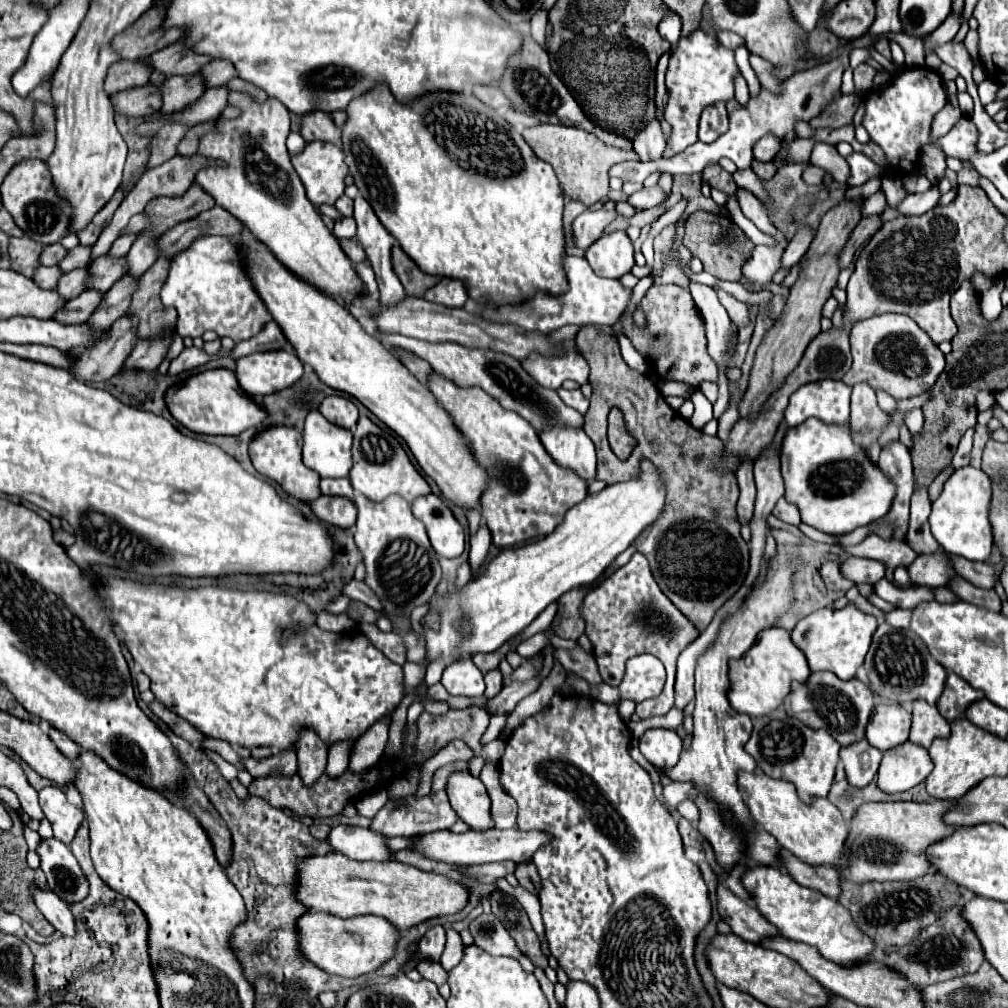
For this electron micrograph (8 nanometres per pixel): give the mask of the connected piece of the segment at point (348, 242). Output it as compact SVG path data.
M355 237L353 239L339 239L339 245L345 251L345 255L351 259L351 263L361 263L365 259L365 251Z

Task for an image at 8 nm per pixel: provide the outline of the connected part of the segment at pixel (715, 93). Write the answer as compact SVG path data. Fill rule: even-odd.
M693 31L685 39L679 39L675 53L669 59L667 69L667 89L669 101L665 107L665 119L671 123L671 139L665 149L665 157L673 157L685 151L689 145L697 141L697 125L703 107L715 101L731 101L733 99L733 79L737 75L737 63L733 51L723 49L715 37L705 31Z

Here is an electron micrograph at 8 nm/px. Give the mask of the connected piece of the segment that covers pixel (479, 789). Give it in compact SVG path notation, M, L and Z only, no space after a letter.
M453 771L447 779L447 797L455 813L465 821L471 829L491 829L493 821L489 815L489 795L479 777L473 777L471 771Z

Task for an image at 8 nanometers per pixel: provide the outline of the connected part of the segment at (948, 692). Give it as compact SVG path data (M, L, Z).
M949 673L945 689L943 689L943 695L937 701L937 709L939 709L939 713L947 721L953 721L957 717L963 717L963 713L967 711L967 707L973 701L979 701L983 697L985 697L983 691L973 689L965 679L961 679L955 673Z

